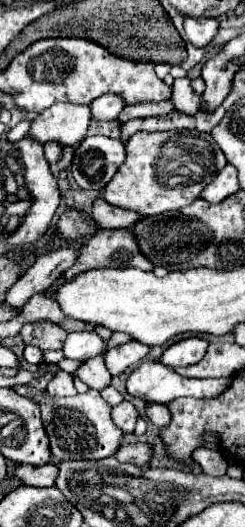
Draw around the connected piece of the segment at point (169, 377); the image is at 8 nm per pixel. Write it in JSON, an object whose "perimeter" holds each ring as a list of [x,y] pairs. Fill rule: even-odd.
{"perimeter":[[[143,362],[127,380],[127,392],[155,404],[169,404],[173,398],[215,398],[229,386],[229,378],[185,378],[161,362]]]}

